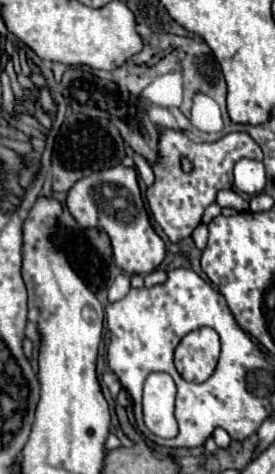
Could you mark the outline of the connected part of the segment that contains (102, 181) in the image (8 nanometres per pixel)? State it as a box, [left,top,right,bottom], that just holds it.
[67,165,165,275]

